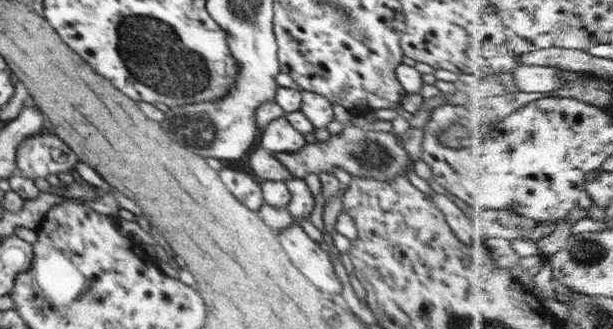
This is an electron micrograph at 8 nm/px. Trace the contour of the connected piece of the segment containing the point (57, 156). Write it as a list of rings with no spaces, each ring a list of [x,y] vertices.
[[[43,131],[23,139],[16,150],[17,174],[23,175],[27,180],[37,180],[37,177],[46,180],[48,174],[59,174],[69,172],[79,161],[76,152],[55,132]]]

